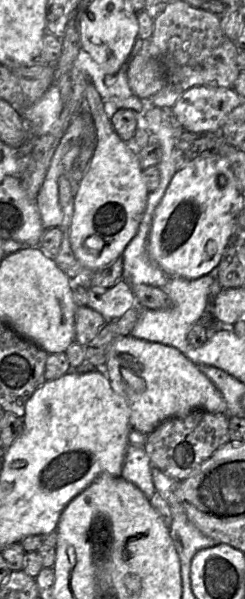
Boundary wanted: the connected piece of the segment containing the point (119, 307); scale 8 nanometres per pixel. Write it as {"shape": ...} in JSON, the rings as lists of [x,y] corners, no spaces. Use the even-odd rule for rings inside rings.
{"shape":[[[122,279],[109,289],[92,288],[88,290],[87,306],[100,313],[106,323],[121,318],[135,305],[132,287]]]}

